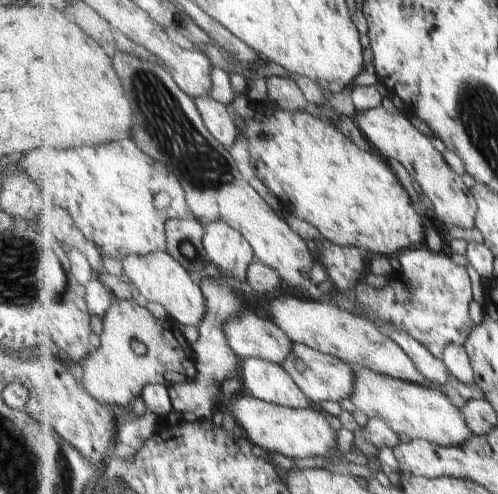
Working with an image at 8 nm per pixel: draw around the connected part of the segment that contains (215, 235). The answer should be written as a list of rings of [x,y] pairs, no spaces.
[[[223,220],[207,222],[204,238],[209,260],[221,274],[237,282],[245,282],[248,268],[255,261],[255,251],[241,232]]]

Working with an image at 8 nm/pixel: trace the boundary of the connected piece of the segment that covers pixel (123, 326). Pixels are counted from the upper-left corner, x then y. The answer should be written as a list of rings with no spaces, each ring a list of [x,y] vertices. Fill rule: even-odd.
[[[115,297],[111,312],[104,317],[100,347],[91,351],[89,358],[81,363],[84,382],[89,392],[106,403],[130,408],[133,400],[139,398],[143,389],[150,384],[172,387],[193,381],[198,374],[194,354],[187,355],[186,337],[177,338],[166,320],[155,318],[146,307],[133,299]]]

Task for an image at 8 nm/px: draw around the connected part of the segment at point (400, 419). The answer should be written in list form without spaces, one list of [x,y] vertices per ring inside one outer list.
[[[355,367],[355,388],[351,394],[350,401],[354,403],[356,408],[363,412],[369,420],[383,420],[396,433],[405,434],[410,439],[423,439],[427,442],[437,444],[437,446],[461,446],[465,444],[469,438],[475,436],[475,432],[469,428],[469,424],[463,418],[462,408],[457,408],[455,404],[448,398],[443,390],[439,388],[429,388],[421,384],[407,382],[401,379],[393,378],[378,372],[373,372],[367,367]]]

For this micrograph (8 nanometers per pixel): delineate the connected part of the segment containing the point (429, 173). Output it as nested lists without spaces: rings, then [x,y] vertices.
[[[369,108],[357,115],[359,130],[369,141],[372,149],[381,156],[397,160],[420,185],[425,198],[431,203],[431,217],[443,226],[458,226],[464,229],[476,227],[478,204],[471,188],[465,184],[463,176],[457,174],[443,158],[443,154],[433,146],[433,140],[413,126],[410,116],[390,114],[385,108]]]

